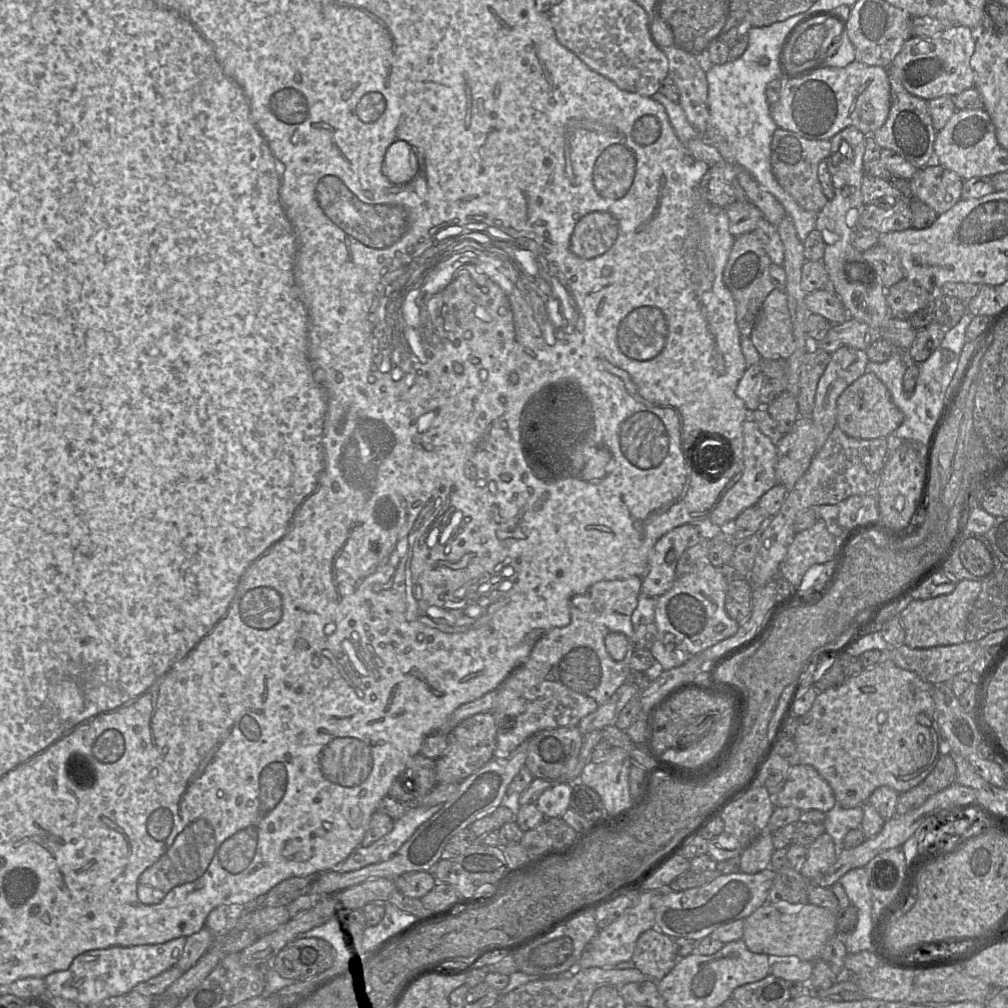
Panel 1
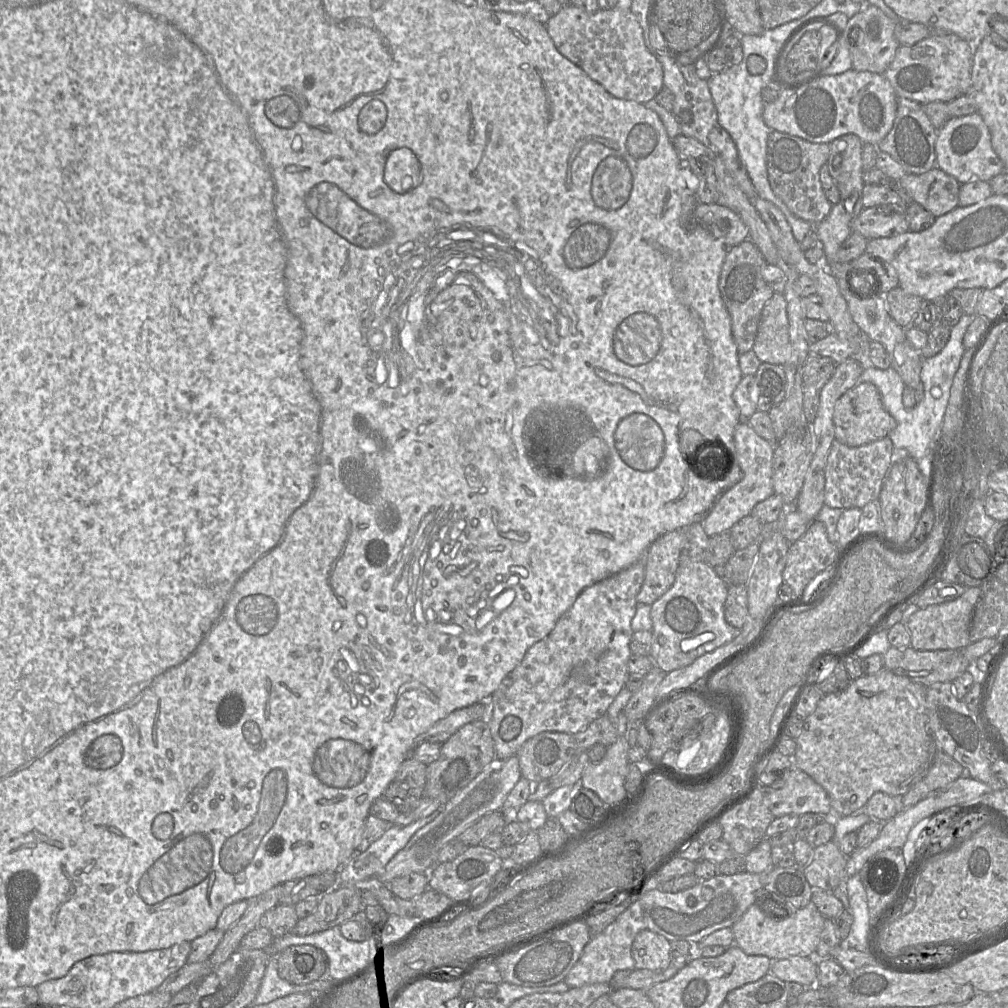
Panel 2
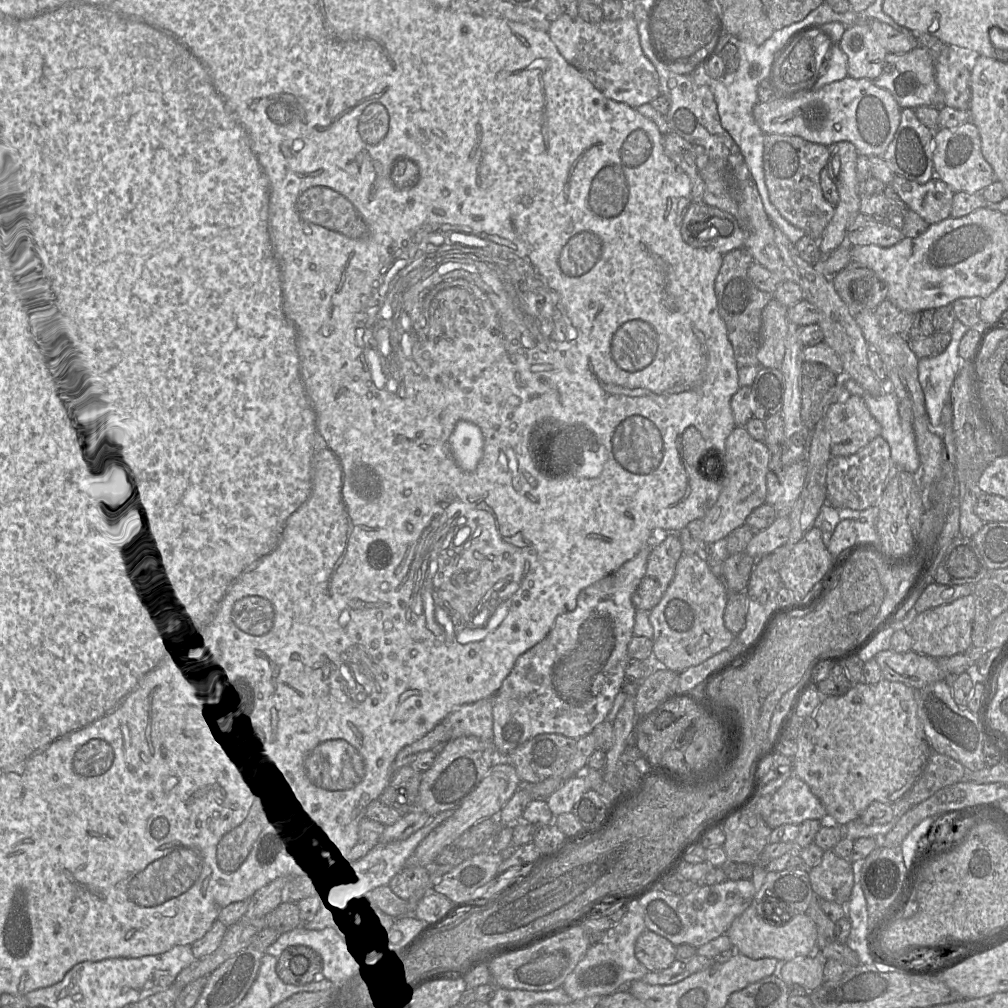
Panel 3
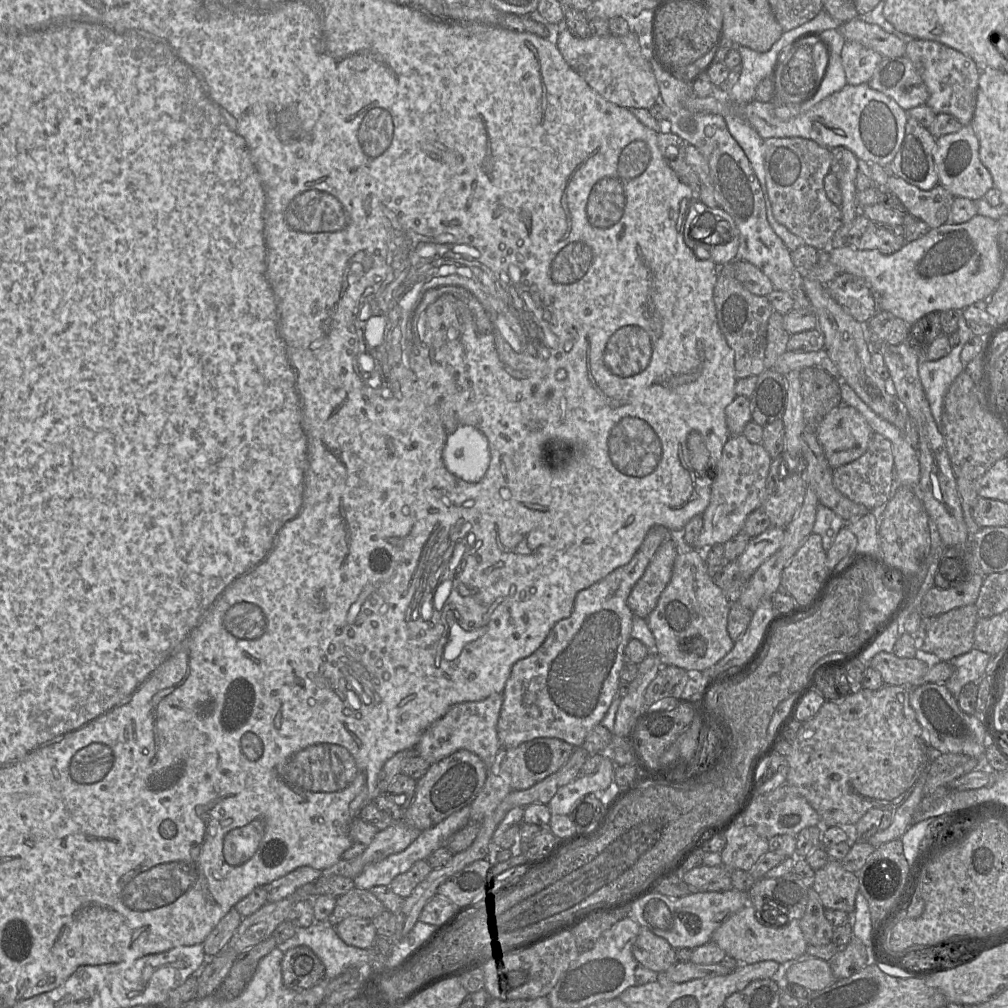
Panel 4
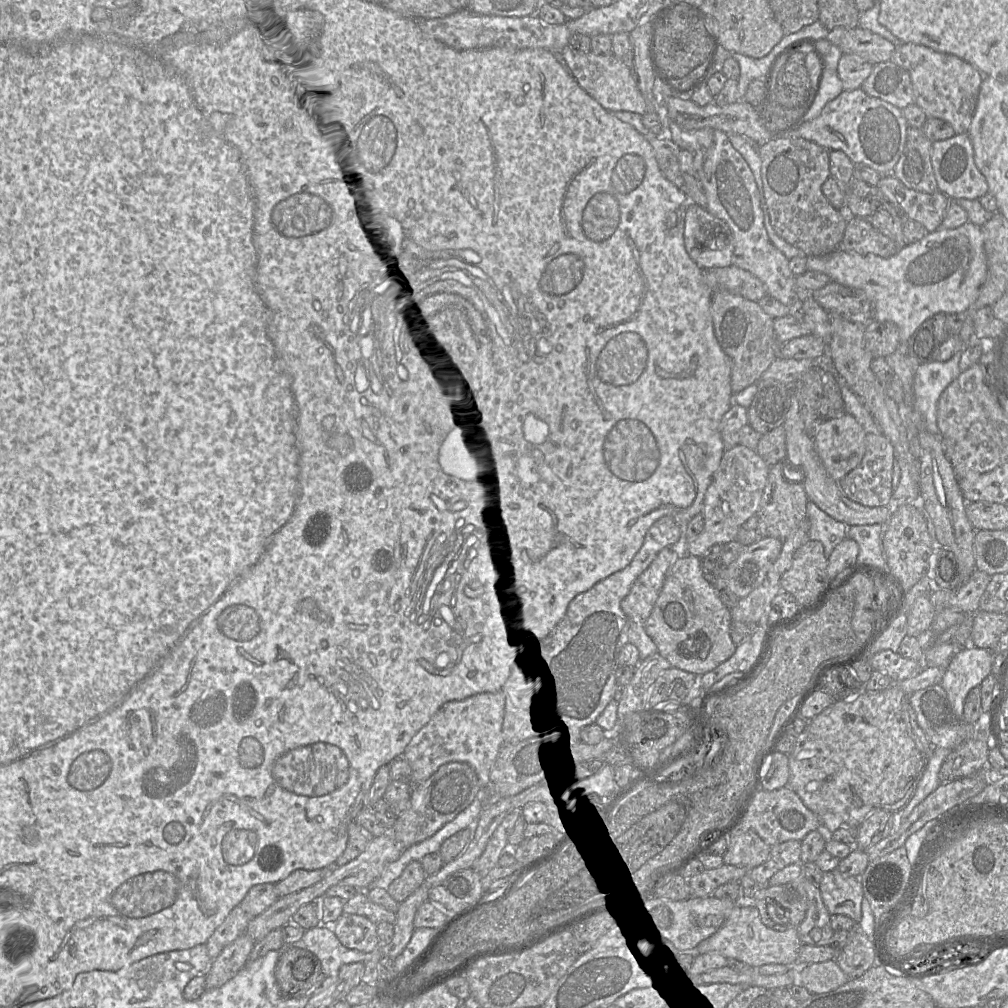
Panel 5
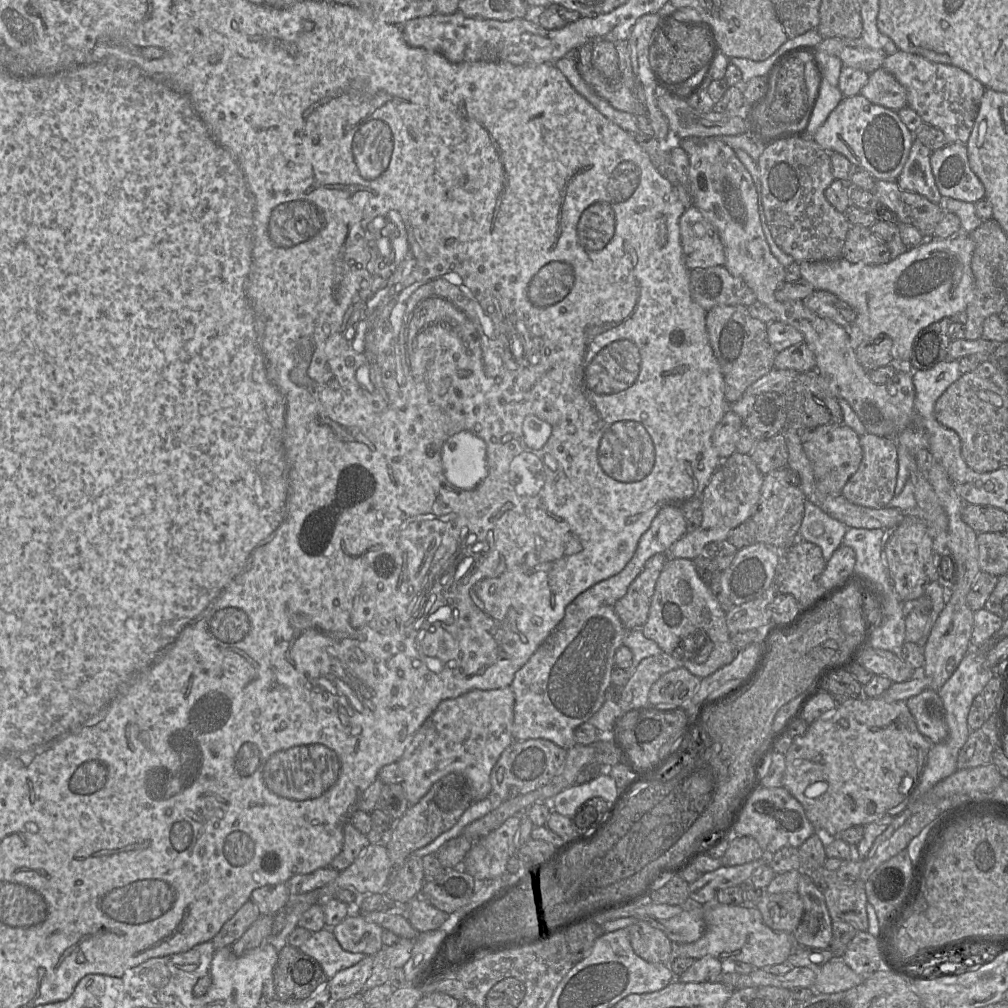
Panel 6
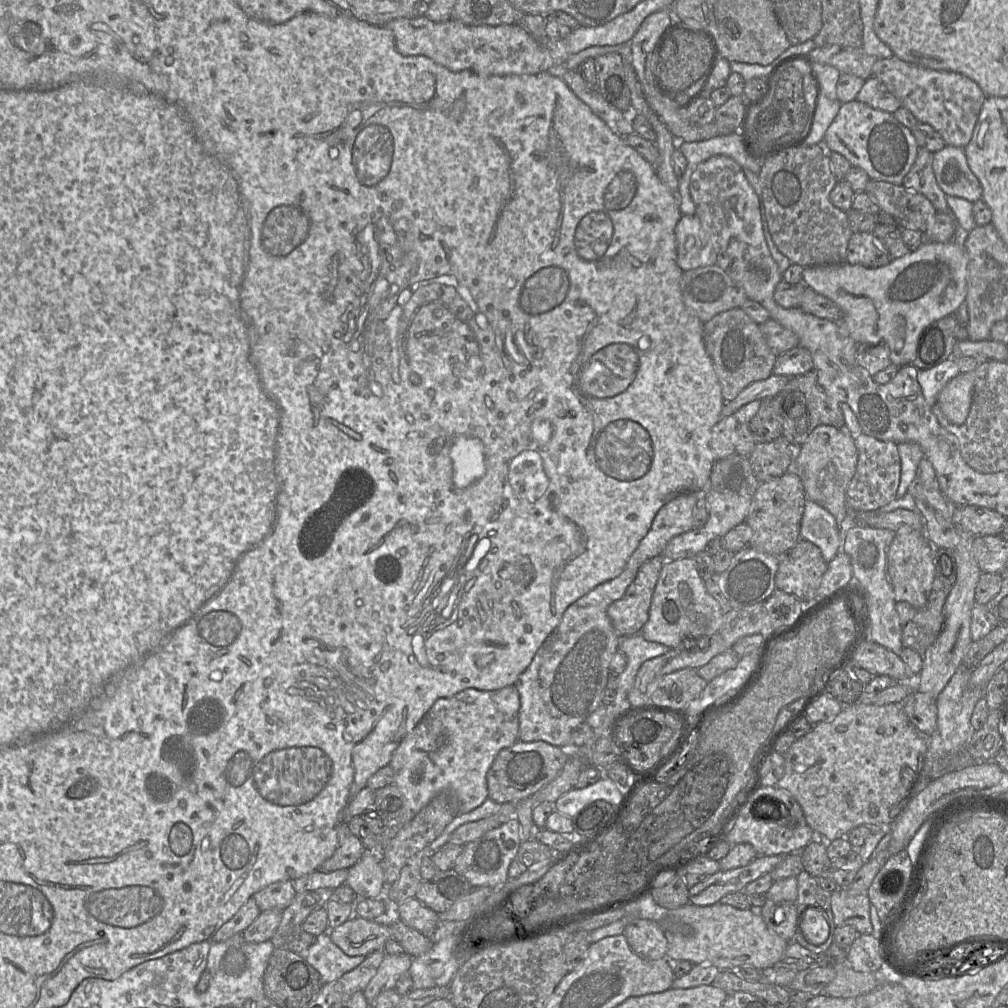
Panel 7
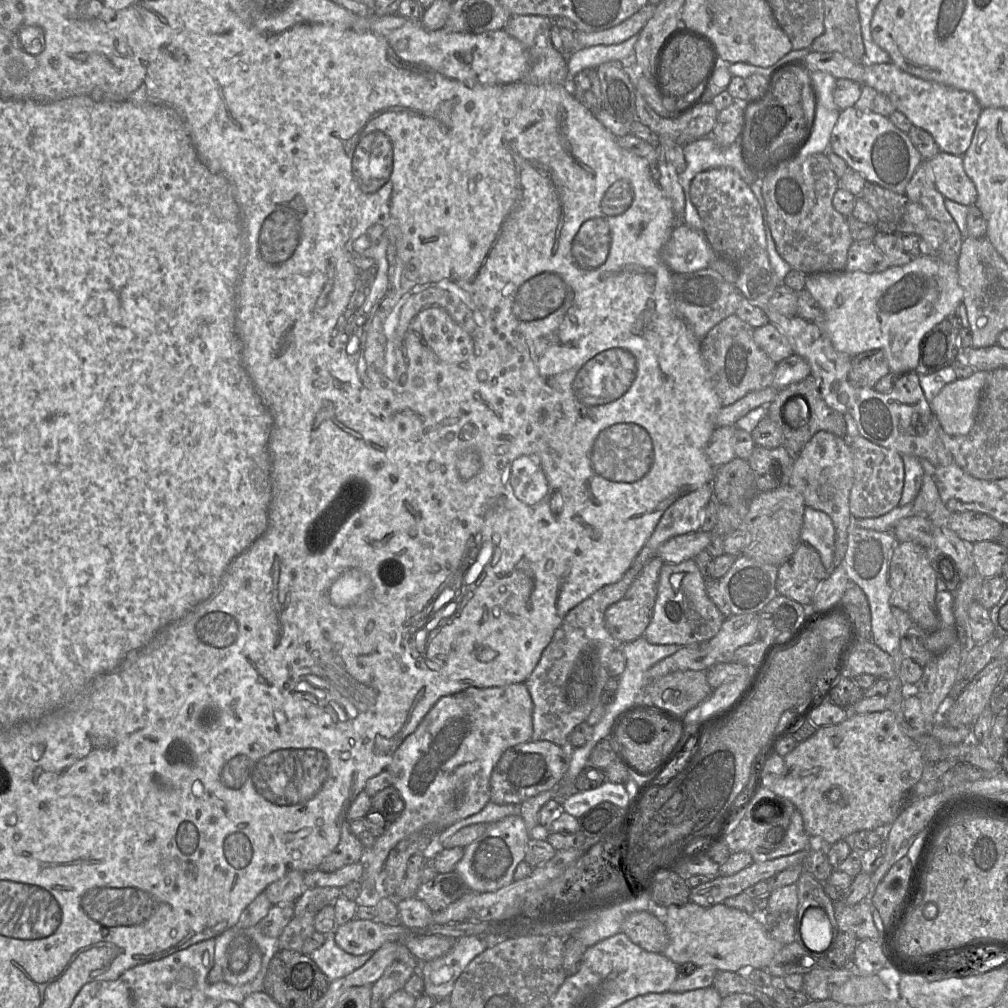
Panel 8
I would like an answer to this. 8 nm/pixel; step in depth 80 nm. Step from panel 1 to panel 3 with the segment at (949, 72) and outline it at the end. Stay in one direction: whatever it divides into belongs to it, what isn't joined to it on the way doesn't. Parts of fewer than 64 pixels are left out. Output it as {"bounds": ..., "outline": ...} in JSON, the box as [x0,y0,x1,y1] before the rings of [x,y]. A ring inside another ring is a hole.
{"bounds":[873,47,939,109],"outline":[[[915,47],[906,53],[888,53],[882,73],[873,82],[876,86],[888,90],[901,109],[915,109],[922,105],[936,106],[939,101],[932,55],[922,47]]]}

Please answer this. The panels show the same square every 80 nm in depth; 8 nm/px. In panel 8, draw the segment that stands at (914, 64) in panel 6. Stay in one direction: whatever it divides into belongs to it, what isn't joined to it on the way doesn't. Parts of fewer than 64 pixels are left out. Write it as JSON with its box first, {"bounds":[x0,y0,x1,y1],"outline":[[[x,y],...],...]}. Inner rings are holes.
{"bounds":[862,62,982,156],"outline":[[[893,62],[865,66],[862,85],[886,95],[896,110],[902,112],[915,127],[932,135],[941,152],[963,156],[969,148],[982,112],[972,93],[915,77]]]}

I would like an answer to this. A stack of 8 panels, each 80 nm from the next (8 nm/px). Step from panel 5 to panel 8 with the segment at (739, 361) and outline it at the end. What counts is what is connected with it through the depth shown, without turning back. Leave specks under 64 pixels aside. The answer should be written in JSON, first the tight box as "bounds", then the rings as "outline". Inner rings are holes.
{"bounds":[701,314,777,407],"outline":[[[732,314],[715,325],[701,340],[701,355],[722,407],[735,403],[752,391],[772,386],[777,363],[753,339],[754,328]]]}

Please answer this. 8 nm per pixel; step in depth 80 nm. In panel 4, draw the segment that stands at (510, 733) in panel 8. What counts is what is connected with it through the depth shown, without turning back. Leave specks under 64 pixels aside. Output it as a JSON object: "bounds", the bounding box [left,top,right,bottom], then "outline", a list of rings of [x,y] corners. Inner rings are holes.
{"bounds":[415,693,503,771],"outline":[[[494,693],[480,701],[457,703],[423,733],[415,745],[416,754],[433,764],[460,749],[478,755],[489,771],[499,771],[501,745],[498,739],[497,722],[503,702],[502,693]]]}

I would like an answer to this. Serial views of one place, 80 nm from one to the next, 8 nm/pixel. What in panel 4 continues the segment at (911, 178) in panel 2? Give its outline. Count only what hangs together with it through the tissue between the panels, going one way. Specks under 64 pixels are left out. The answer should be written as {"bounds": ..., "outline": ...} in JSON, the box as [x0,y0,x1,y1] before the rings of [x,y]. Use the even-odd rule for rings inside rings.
{"bounds":[881,174,955,228],"outline":[[[891,174],[885,187],[881,188],[894,194],[907,213],[924,221],[930,228],[947,223],[955,197],[941,184],[931,190],[921,190]]]}

